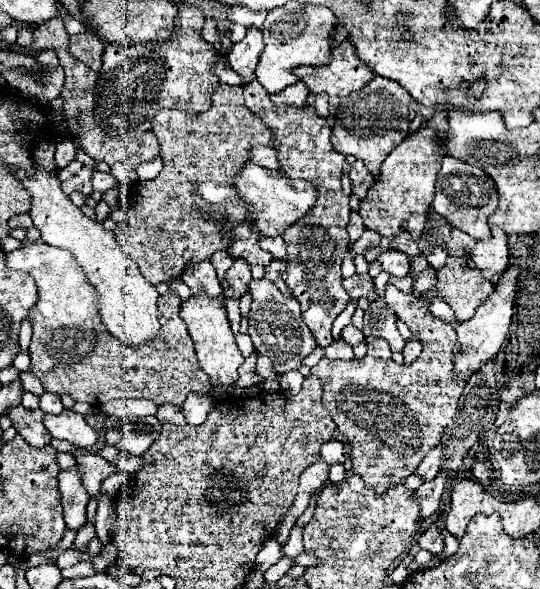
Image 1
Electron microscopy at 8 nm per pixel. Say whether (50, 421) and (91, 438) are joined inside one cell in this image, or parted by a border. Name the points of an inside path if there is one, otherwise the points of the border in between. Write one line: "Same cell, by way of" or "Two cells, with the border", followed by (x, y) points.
Same cell, by way of (84, 433)

